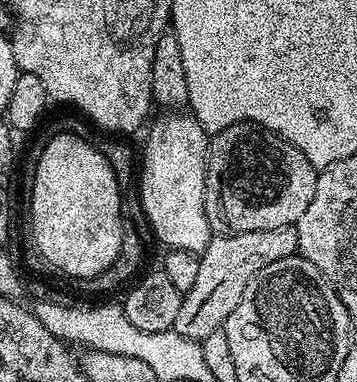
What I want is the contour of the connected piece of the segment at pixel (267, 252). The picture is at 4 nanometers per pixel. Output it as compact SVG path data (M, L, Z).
M295 225L274 227L270 231L242 231L241 233L224 231L221 234L221 237L220 234L213 236L212 242L204 248L203 253L199 254L200 262L196 282L194 287L190 287L188 293L181 296L178 319L174 319L172 324L172 328L178 335L191 341L204 341L211 332L226 323L230 311L234 311L234 307L238 307L238 299L242 299L242 291L246 291L246 283L250 283L250 279L254 279L254 275L258 275L258 271L262 271L262 267L266 267L270 263L278 263L278 259L295 257L298 253L298 235Z

